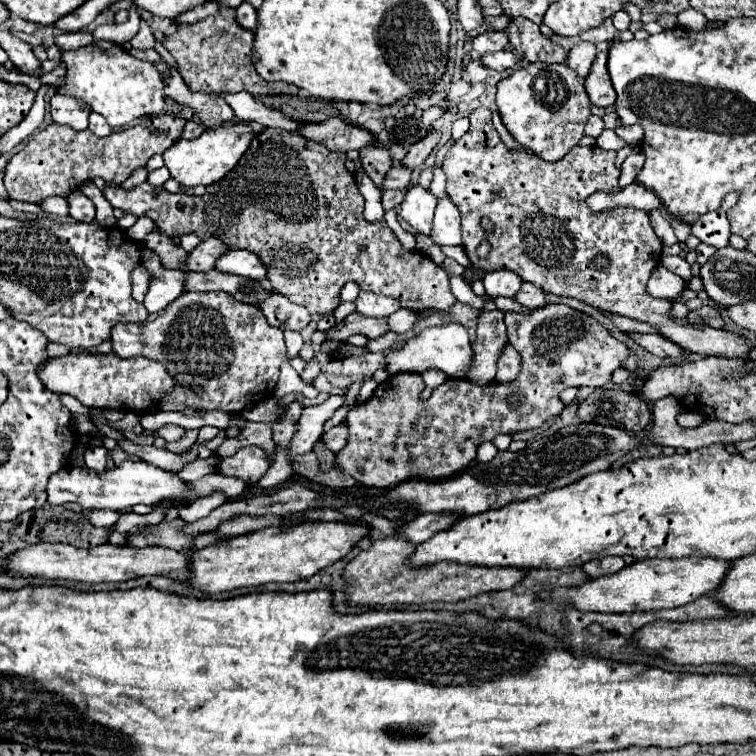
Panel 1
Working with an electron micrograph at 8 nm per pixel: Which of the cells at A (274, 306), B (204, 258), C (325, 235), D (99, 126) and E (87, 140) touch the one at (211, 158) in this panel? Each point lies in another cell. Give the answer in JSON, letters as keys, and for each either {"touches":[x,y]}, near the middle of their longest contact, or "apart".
{"A":"apart","B":"apart","C":{"touches":[234,165]},"D":"apart","E":{"touches":[171,145]}}

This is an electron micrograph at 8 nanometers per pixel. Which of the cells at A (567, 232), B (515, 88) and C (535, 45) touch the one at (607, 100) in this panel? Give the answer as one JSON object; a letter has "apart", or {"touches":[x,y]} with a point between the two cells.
{"A":"apart","B":{"touches":[586,92]},"C":"apart"}

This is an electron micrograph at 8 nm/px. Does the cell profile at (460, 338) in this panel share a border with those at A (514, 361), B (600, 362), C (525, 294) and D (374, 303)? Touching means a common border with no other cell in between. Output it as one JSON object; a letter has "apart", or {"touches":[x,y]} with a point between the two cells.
{"A":"apart","B":{"touches":[405,372]},"C":"apart","D":"apart"}

